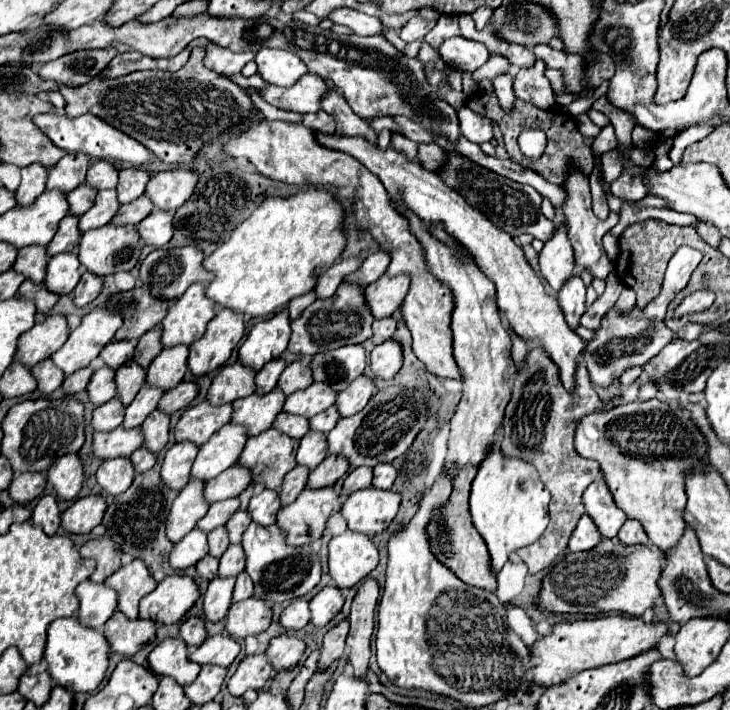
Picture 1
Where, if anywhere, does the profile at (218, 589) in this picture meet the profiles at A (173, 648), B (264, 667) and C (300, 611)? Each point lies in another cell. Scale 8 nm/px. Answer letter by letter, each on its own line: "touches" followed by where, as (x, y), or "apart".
A: apart
B: apart
C: apart

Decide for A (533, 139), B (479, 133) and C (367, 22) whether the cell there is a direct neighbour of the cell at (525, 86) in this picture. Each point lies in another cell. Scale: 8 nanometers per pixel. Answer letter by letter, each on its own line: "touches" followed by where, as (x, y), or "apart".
A: apart
B: apart
C: apart

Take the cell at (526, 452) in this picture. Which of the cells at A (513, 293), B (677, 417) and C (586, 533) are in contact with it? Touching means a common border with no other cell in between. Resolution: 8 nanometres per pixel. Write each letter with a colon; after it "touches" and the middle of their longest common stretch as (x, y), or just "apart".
A: touches (559, 369)
B: touches (575, 446)
C: touches (573, 531)

